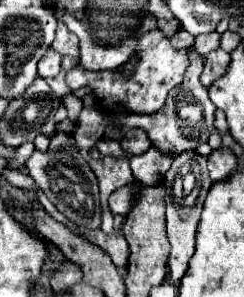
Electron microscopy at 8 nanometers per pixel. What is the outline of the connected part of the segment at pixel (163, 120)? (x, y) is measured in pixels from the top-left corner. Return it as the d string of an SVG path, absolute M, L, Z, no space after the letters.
M192 47L188 49L188 53L190 53L190 67L184 75L184 83L170 91L162 111L154 115L136 115L136 127L142 127L148 133L152 145L160 153L172 157L178 157L184 151L196 151L200 143L208 141L208 135L214 129L216 107L212 107L212 101L208 99L208 89L200 83L200 71L204 59Z

